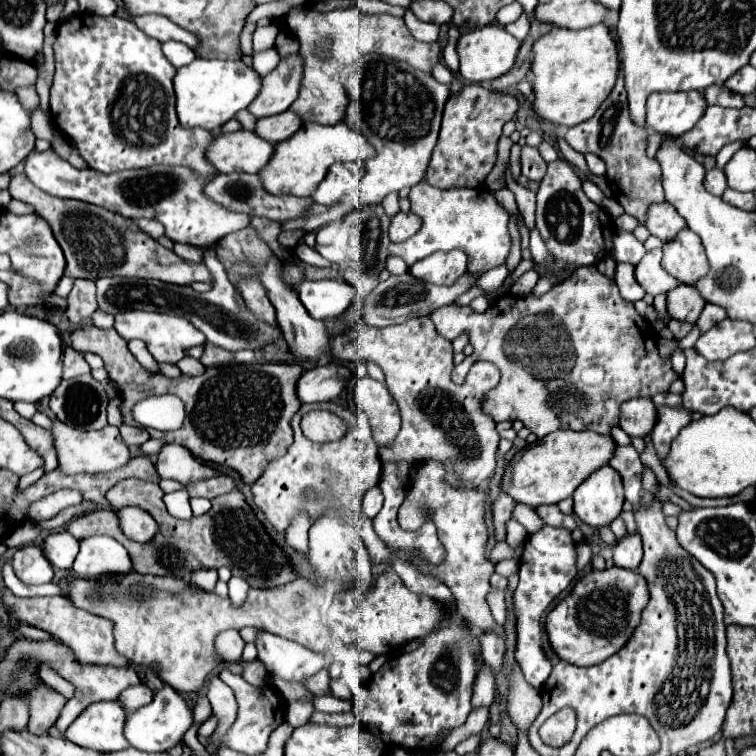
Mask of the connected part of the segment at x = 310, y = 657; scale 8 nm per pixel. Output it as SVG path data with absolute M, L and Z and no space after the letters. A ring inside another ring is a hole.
M258 629L256 633L258 659L266 669L286 681L304 681L324 667L324 657L302 645Z

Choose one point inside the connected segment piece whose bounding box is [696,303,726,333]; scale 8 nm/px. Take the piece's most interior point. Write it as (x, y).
(711, 315)

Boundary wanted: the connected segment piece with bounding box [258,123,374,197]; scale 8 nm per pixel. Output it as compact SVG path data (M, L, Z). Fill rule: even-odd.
M306 123L286 141L280 141L272 153L272 159L260 169L258 177L270 195L294 195L294 197L312 197L320 181L324 179L328 167L338 161L366 161L374 155L374 147L346 123L336 125L318 125Z

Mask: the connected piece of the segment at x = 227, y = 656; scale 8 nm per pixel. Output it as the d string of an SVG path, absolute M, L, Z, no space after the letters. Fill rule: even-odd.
M228 629L228 631L218 633L218 637L214 641L214 647L216 647L216 651L220 651L220 657L224 657L224 661L240 661L244 641L238 635L238 631Z

